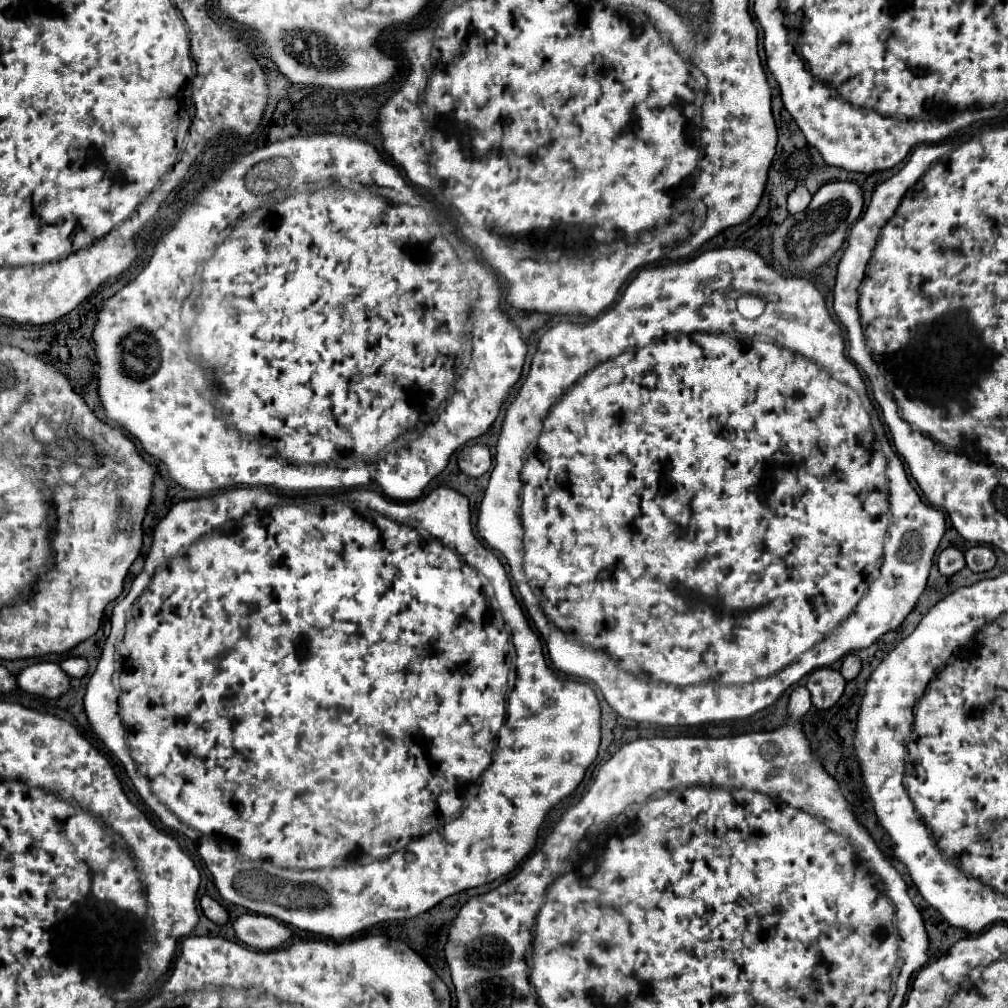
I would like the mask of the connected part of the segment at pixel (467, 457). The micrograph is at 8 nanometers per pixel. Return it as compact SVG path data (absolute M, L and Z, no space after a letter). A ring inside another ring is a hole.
M471 444L457 454L457 462L461 472L479 478L491 468L491 452L485 444Z

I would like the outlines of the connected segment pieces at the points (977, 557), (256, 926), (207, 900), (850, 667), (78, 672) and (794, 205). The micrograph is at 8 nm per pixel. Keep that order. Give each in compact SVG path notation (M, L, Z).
M975 546L965 552L967 568L973 572L985 572L995 566L995 554L989 546Z
M241 914L233 922L235 936L251 948L271 950L279 948L283 942L291 938L291 930L271 916L259 914Z
M203 896L201 898L201 910L215 924L225 924L227 918L229 918L227 916L227 910L219 902L215 902L211 896Z
M849 654L849 656L843 660L843 664L841 664L841 674L843 674L843 678L845 678L847 682L853 680L853 678L859 674L859 670L861 670L861 660L859 660L857 654Z
M67 658L61 662L61 668L71 676L71 678L83 678L89 670L89 664L85 658Z
M799 184L799 186L789 194L789 198L787 198L787 208L789 208L791 214L797 214L797 212L803 212L803 210L809 206L809 202L811 202L809 190Z

